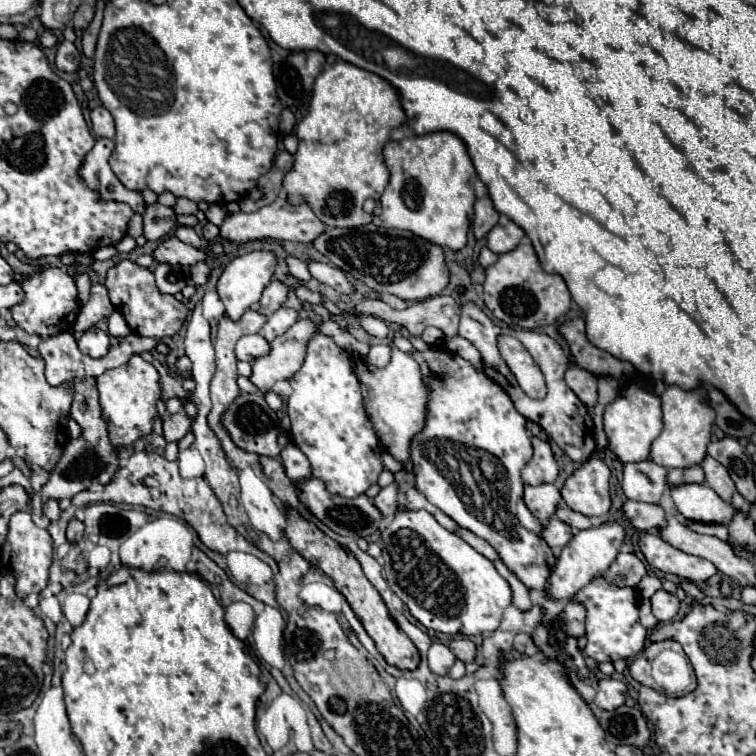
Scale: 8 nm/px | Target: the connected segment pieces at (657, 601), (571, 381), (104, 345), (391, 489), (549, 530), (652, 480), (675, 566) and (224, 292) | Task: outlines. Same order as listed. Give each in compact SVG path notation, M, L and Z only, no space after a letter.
M659 589L653 597L651 597L651 605L653 605L653 615L657 617L657 621L661 623L667 623L667 621L673 621L673 617L679 613L681 609L681 603L675 595Z
M569 363L565 371L565 381L567 385L575 391L575 395L591 409L597 403L597 377L575 363Z
M89 329L85 331L77 341L81 353L87 353L89 357L103 357L109 351L109 335L101 329Z
M391 483L379 491L379 495L373 499L375 507L383 513L383 517L393 517L395 511L399 509L399 499L397 499L397 483Z
M555 517L549 519L549 523L543 527L541 535L547 541L547 545L553 547L553 549L563 549L571 541L571 537L573 537L571 535L571 527L565 525L563 521L555 519Z
M651 459L639 463L625 463L621 487L627 499L659 503L663 493L667 491L667 469L659 467Z
M649 533L643 535L639 547L645 559L649 561L649 565L653 565L655 569L661 569L663 573L673 573L693 583L707 581L713 575L717 575L717 567L711 561L683 553L681 549L669 545L657 535L649 535Z
M251 251L245 255L235 257L225 269L217 283L217 293L225 305L225 315L233 321L239 321L239 317L261 299L263 289L269 285L273 273L277 267L277 257L271 251Z

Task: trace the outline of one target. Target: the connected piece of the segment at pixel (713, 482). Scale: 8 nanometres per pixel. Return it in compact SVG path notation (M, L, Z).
M705 457L701 463L703 471L705 471L705 483L723 499L723 501L731 501L731 495L735 493L735 483L729 477L729 471L715 461L713 457Z

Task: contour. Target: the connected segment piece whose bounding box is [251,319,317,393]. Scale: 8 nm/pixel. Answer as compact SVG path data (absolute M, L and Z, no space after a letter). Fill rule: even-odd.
M299 319L283 335L271 341L271 353L255 359L251 381L267 393L275 381L291 379L303 365L309 339L317 333L317 323L311 319Z

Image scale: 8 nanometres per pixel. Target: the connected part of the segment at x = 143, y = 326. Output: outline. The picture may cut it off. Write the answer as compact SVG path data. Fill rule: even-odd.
M125 259L109 269L103 285L107 287L113 307L125 317L127 325L131 327L131 331L135 335L157 337L157 339L171 337L181 329L181 325L187 317L187 307L181 301L177 301L173 295L163 295L155 287L153 273L145 267L139 267L137 263L129 261L129 259Z

